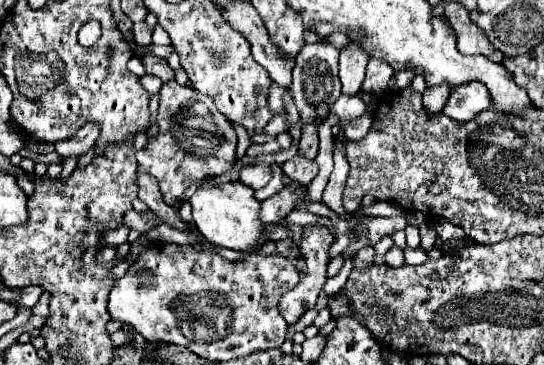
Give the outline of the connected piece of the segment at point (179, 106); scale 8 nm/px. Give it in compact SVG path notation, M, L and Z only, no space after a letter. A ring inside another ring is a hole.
M169 81L161 87L159 97L159 137L149 139L149 145L137 153L137 161L139 171L147 171L159 181L165 203L179 207L181 195L193 183L209 175L223 175L235 167L237 135L227 117L213 105L213 99L193 87L181 87Z

